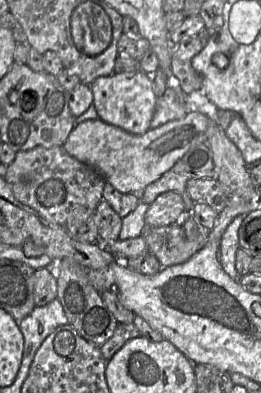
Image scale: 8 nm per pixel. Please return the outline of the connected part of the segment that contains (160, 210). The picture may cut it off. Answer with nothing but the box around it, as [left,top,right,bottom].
[145,191,186,227]

